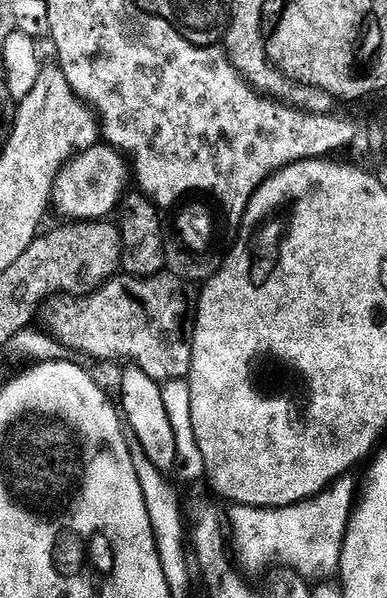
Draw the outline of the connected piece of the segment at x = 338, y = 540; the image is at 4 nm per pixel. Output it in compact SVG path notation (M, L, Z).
M345 474L340 477L339 480L336 481L335 484L332 485L331 488L320 493L319 496L312 497L311 500L303 500L302 502L298 502L297 504L290 504L285 508L264 508L264 514L268 514L266 516L266 522L264 522L264 526L266 526L266 530L264 530L264 534L260 536L260 546L258 546L258 562L254 564L254 566L250 566L250 574L260 574L263 573L267 568L272 568L276 565L288 565L292 566L293 570L296 572L301 572L304 576L320 576L316 578L324 578L327 572L335 573L340 566L340 555L342 554L342 550L344 549L344 539L346 538L346 534L348 533L348 524L352 520L352 509L358 499L358 484L352 481L353 477L351 475Z

